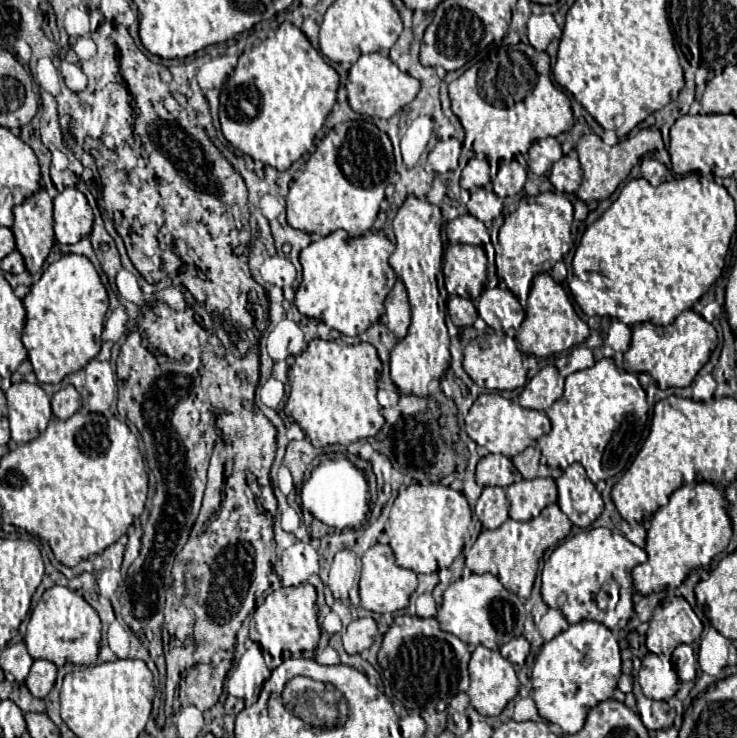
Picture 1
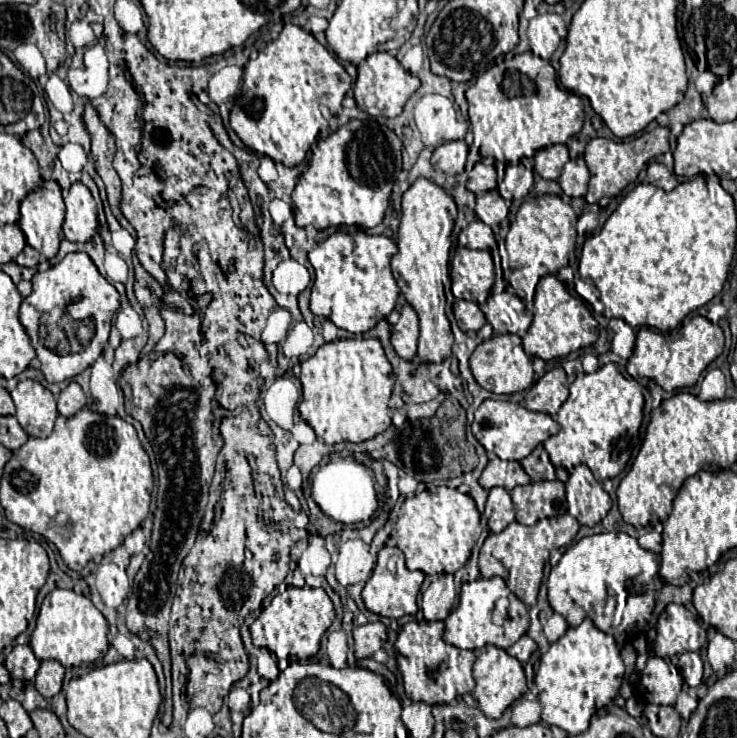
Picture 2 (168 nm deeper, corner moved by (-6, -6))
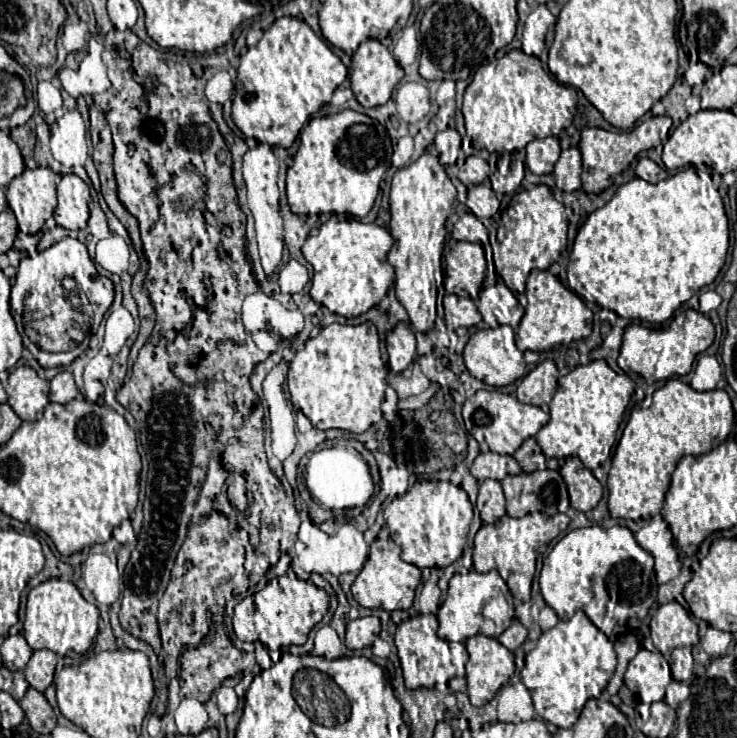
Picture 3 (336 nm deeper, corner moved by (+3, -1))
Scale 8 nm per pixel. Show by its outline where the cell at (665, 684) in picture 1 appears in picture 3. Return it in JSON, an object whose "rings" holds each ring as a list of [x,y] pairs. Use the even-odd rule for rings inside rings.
{"rings":[[[640,648],[636,658],[628,664],[624,674],[626,686],[644,704],[652,704],[664,698],[664,688],[670,684],[672,674],[670,665],[660,652]]]}

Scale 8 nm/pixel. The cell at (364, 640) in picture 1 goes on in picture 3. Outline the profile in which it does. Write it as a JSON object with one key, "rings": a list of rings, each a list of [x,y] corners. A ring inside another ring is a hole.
{"rings":[[[376,616],[356,618],[346,626],[346,646],[350,650],[360,650],[372,646],[380,634],[380,620]]]}

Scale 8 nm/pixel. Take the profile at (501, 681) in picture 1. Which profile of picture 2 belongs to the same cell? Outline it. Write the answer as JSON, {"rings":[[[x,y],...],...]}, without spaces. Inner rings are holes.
{"rings":[[[485,645],[479,653],[477,653],[477,661],[473,665],[473,677],[475,677],[475,689],[473,689],[473,697],[479,703],[479,709],[489,717],[489,719],[499,719],[501,713],[521,695],[525,695],[527,685],[525,685],[525,673],[521,663],[507,655],[505,649],[499,649],[495,645]]]}

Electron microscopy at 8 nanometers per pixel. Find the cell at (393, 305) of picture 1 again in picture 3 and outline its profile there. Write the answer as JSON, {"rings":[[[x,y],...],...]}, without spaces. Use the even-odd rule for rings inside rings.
{"rings":[[[396,324],[386,336],[388,366],[394,372],[406,370],[416,354],[416,336],[410,324]]]}

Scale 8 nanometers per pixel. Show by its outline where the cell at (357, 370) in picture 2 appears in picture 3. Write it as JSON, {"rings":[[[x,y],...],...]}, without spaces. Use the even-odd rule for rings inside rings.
{"rings":[[[364,322],[360,326],[330,324],[322,328],[318,336],[310,338],[302,350],[296,352],[288,370],[288,388],[290,388],[292,404],[300,408],[304,416],[312,422],[312,426],[316,426],[318,430],[340,428],[352,434],[360,434],[382,418],[380,404],[384,400],[384,390],[388,386],[386,376],[388,376],[388,368],[380,358],[380,340],[376,326],[372,322]]]}

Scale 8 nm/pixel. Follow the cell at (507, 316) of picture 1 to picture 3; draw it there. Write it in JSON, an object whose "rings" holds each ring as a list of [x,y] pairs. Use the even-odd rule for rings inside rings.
{"rings":[[[498,282],[490,288],[484,288],[480,292],[478,312],[482,314],[482,320],[490,328],[508,324],[516,330],[520,324],[520,318],[524,316],[524,308],[516,300],[516,296],[510,292],[510,288],[506,288],[506,284],[502,284],[502,282]]]}

